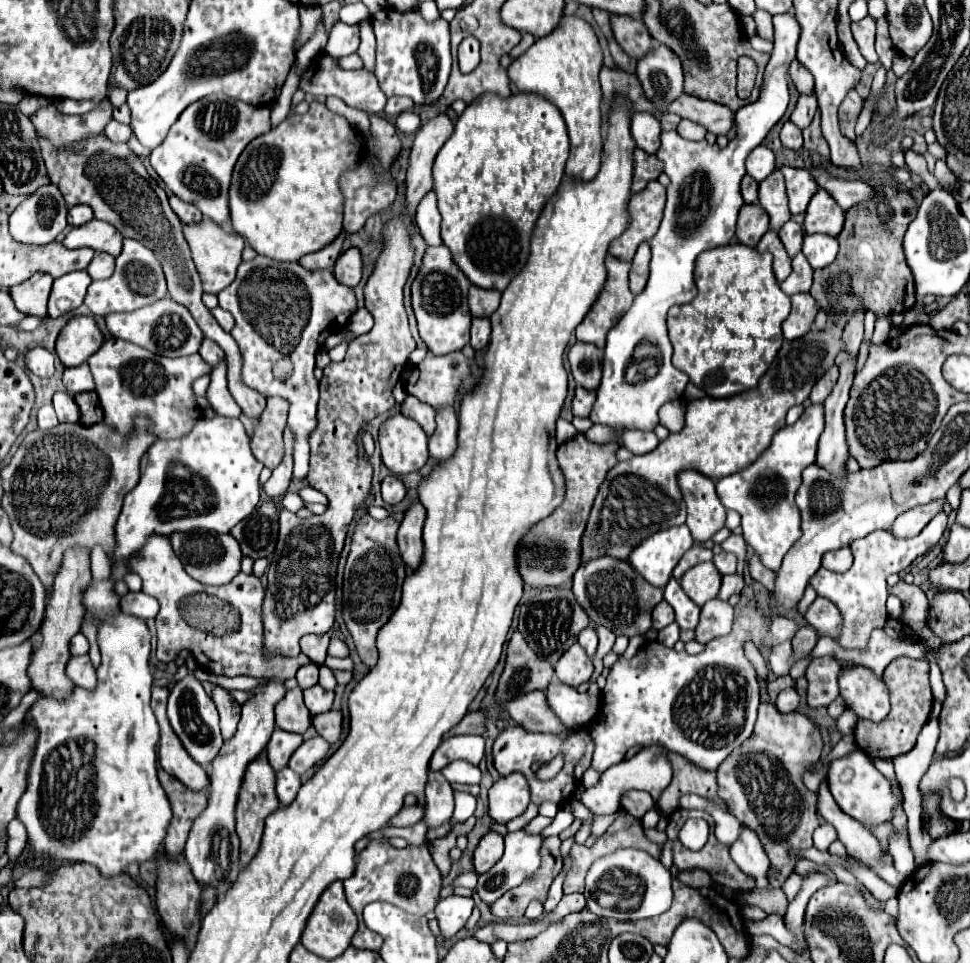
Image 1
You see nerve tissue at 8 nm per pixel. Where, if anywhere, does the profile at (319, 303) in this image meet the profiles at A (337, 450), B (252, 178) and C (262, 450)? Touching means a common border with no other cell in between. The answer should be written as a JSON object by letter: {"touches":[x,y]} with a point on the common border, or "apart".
{"A":{"touches":[312,430]},"B":{"touches":[276,259]},"C":{"touches":[285,401]}}

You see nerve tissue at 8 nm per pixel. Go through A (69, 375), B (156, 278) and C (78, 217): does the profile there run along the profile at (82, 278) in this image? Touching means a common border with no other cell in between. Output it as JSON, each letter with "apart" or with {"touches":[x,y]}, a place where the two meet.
{"A":"apart","B":{"touches":[86,292]},"C":"apart"}

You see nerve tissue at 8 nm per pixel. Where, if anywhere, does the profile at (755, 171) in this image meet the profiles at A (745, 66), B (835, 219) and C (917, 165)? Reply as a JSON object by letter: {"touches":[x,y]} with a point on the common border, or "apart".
{"A":"apart","B":"apart","C":"apart"}

